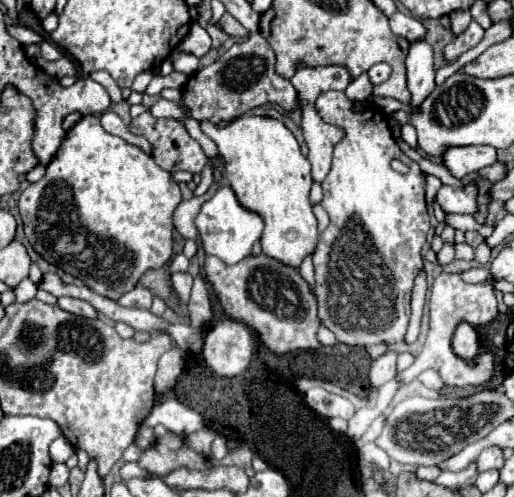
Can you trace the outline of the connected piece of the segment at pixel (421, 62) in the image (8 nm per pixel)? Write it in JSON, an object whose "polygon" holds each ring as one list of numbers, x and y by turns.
{"polygon":[[424,40,410,44,406,70,408,70,408,90,412,94,410,106,420,106,422,100,436,88,432,46,426,44]]}

